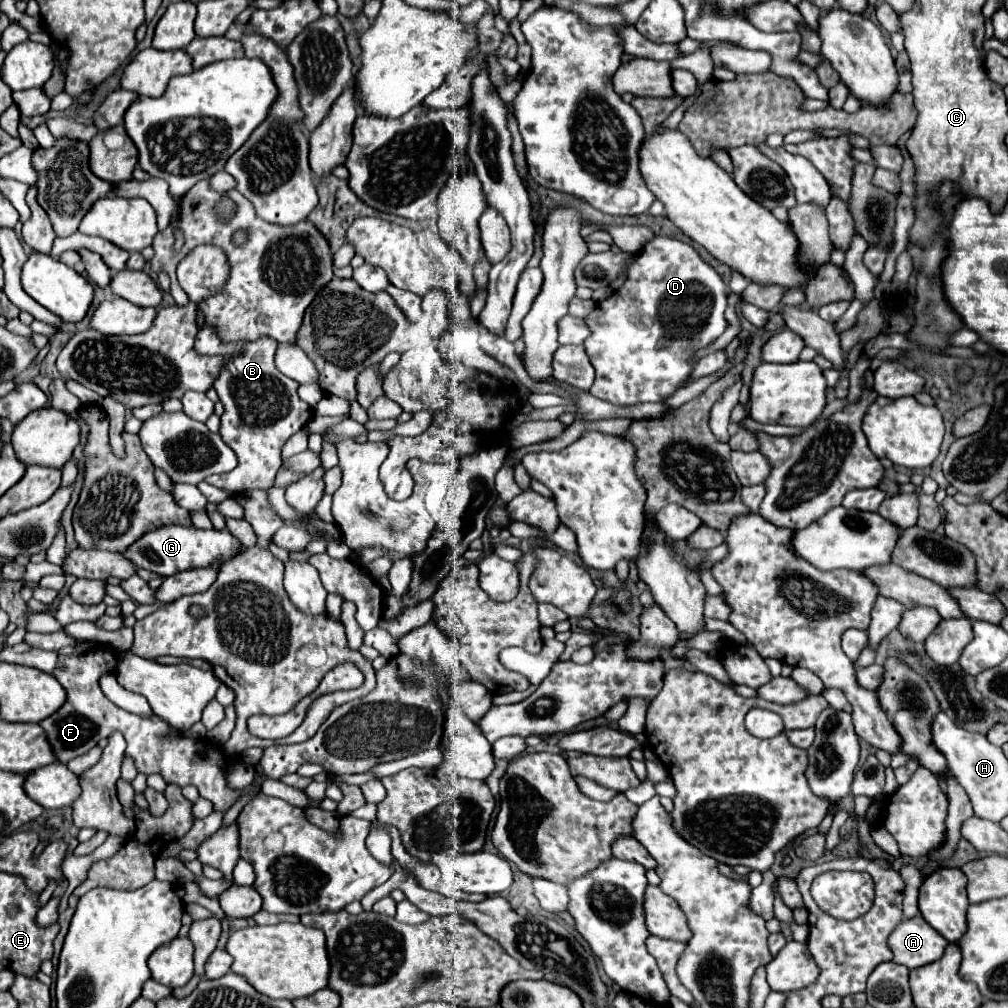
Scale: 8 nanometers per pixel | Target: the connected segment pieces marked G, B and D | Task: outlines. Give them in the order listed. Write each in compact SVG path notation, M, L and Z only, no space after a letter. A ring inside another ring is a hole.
M165 525L145 533L133 545L129 545L121 555L131 561L137 569L153 571L161 577L175 575L179 571L187 571L193 567L207 567L217 557L227 557L227 561L241 551L241 543L227 531L227 529L197 529L197 527L183 527L183 525Z
M203 325L197 333L195 347L203 355L227 355L233 357L223 367L215 391L225 407L221 415L219 435L235 451L239 463L233 471L225 475L213 475L207 483L229 491L231 495L241 495L249 489L269 489L273 487L275 473L281 467L281 449L287 439L303 429L313 415L313 409L299 399L299 383L283 375L275 363L273 355L277 343L273 337L259 337L255 341L235 341L227 343L217 335L217 327Z
M657 235L633 261L629 277L621 285L619 293L613 293L603 301L603 305L597 305L593 313L585 317L585 325L589 327L591 335L583 345L591 365L595 367L595 383L591 385L589 393L615 405L663 401L667 395L675 393L689 375L689 361L695 351L707 347L727 329L725 309L727 285L717 271L705 263L691 245Z

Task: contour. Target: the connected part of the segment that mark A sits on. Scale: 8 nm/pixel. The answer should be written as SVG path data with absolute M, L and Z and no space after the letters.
M921 915L901 921L887 943L893 951L893 961L907 969L937 961L947 947L947 941Z

